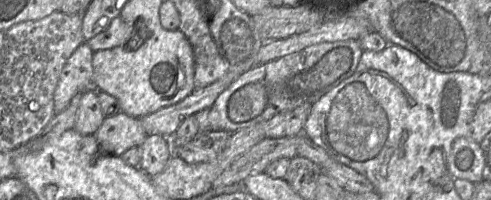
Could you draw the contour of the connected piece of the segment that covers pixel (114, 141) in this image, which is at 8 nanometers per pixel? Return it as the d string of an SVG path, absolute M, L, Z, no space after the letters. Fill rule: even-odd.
M120 111L115 115L105 116L94 136L98 144L106 148L99 148L98 155L120 156L131 147L139 147L147 133L139 118Z

